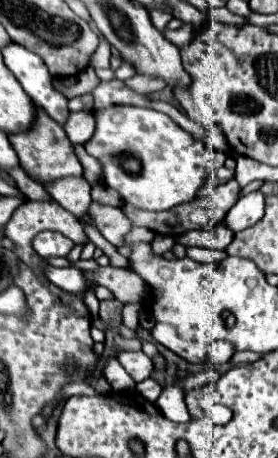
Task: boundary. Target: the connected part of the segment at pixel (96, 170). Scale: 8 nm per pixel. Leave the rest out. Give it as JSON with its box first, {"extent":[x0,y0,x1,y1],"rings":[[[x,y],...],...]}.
{"extent":[74,145,102,185],"rings":[[[76,145],[74,149],[76,149],[76,155],[80,157],[80,163],[84,167],[84,177],[88,179],[90,185],[98,185],[102,181],[102,165],[100,165],[100,161],[96,163],[96,159],[88,157],[86,151],[84,151],[84,147]]]}

